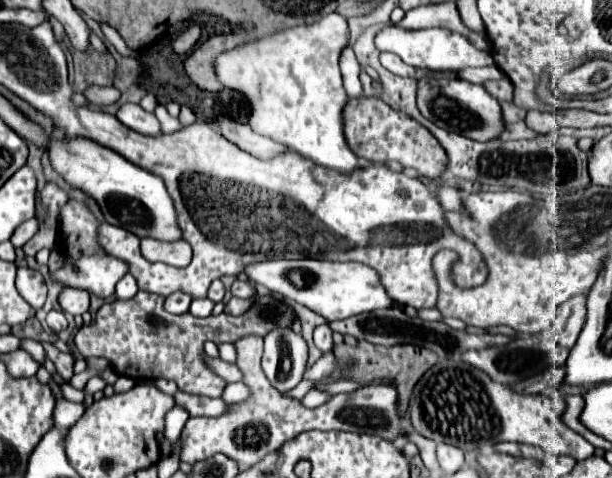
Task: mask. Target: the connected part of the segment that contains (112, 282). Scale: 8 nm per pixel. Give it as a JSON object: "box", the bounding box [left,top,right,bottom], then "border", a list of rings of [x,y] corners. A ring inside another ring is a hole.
{"box":[51,199,129,297],"border":[[[71,199],[63,207],[63,211],[61,211],[61,237],[63,237],[61,249],[67,255],[69,265],[51,273],[51,277],[61,281],[67,287],[79,287],[79,289],[87,289],[99,297],[111,297],[117,281],[129,271],[129,265],[117,257],[113,257],[113,255],[107,255],[97,245],[97,229],[99,229],[99,221],[83,203]],[[73,265],[77,265],[77,271]]]}

